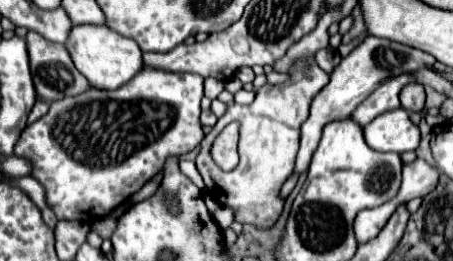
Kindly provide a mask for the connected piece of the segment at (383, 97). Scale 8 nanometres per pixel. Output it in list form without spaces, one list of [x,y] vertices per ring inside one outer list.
[[[400,74],[400,76],[394,76],[390,80],[386,80],[386,84],[382,84],[380,88],[376,88],[352,114],[350,118],[354,122],[358,122],[360,126],[366,126],[368,122],[372,122],[376,116],[388,112],[388,110],[396,110],[400,108],[400,100],[398,100],[398,94],[400,90],[414,82],[410,74]]]

